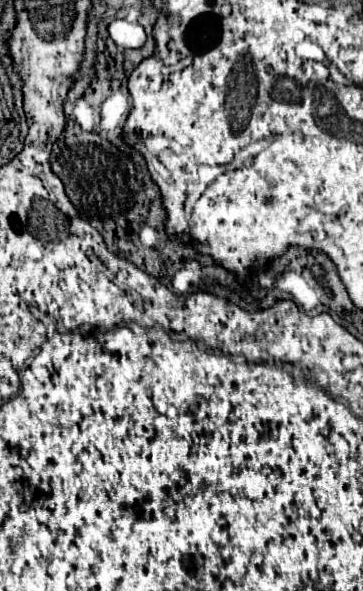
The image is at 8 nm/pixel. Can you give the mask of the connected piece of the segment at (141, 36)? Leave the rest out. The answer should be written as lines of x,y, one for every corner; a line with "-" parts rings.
113,20
109,26
109,36
115,40
115,44
123,48
139,48
145,44
145,30
139,24
131,24
127,20

